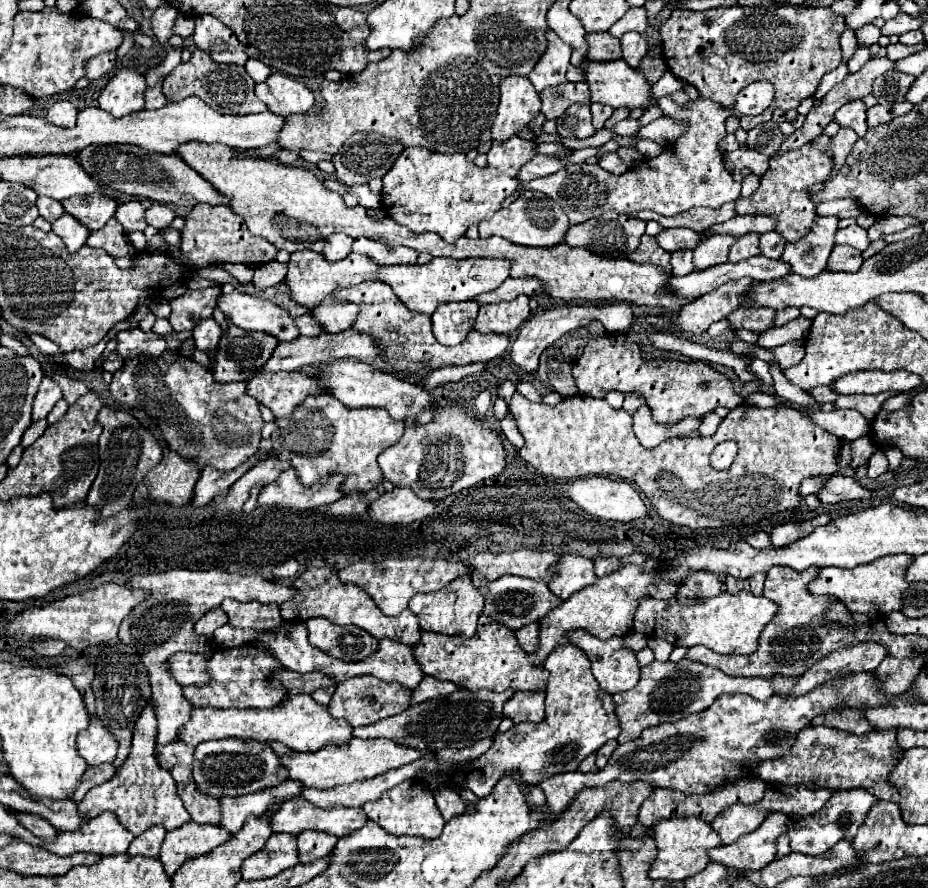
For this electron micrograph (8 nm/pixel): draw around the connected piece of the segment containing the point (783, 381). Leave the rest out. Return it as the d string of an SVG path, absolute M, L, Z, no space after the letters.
M777 364L769 365L769 372L774 381L774 389L777 396L791 402L799 407L812 407L818 403L807 392L803 391L798 386L791 384Z

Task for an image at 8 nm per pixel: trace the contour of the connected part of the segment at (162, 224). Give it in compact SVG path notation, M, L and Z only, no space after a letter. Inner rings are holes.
M152 204L148 210L146 210L146 222L150 226L154 226L156 230L162 230L162 228L168 228L170 222L174 220L174 210L166 204Z

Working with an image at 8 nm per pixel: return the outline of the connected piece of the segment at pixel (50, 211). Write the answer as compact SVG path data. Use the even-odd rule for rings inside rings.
M38 196L36 208L40 210L40 216L44 220L48 220L48 222L54 222L54 220L58 220L64 214L62 204L58 200L52 200L52 198L46 198L46 196Z

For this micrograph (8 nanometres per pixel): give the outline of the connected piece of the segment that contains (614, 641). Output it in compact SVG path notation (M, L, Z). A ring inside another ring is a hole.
M580 630L572 632L570 638L592 662L592 674L602 690L616 694L636 686L640 678L640 666L636 662L636 654L624 648L622 638L610 638L602 642Z

